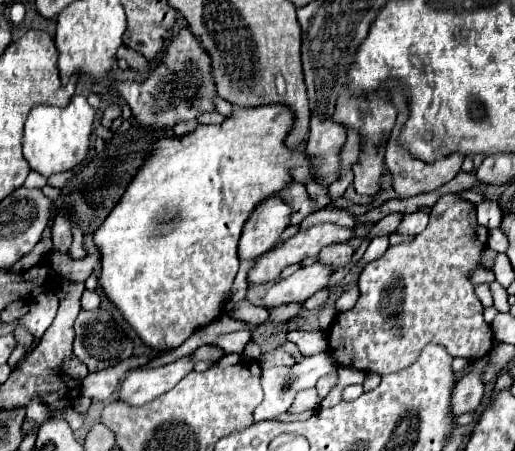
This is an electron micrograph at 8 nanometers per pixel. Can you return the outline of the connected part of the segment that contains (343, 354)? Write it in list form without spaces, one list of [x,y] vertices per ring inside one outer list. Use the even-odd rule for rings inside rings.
[[[457,194],[441,196],[421,234],[411,242],[389,246],[381,258],[365,266],[359,276],[361,296],[355,308],[337,314],[331,324],[329,350],[333,358],[341,366],[391,374],[407,368],[429,340],[447,346],[451,356],[469,360],[485,356],[493,346],[493,334],[483,320],[483,306],[467,274],[479,266],[487,236],[489,230],[477,224],[471,202]],[[397,322],[405,328],[399,340],[391,332]]]

